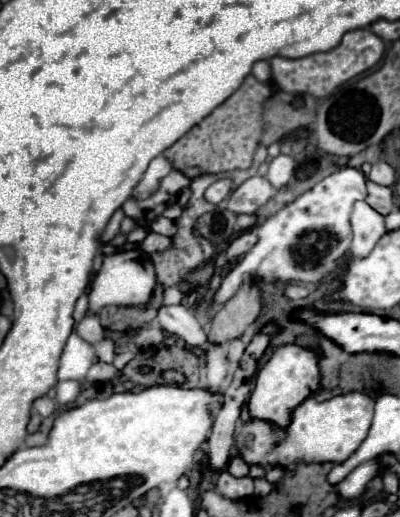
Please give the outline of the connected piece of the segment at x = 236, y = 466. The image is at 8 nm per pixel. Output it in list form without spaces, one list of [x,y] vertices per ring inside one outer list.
[[[233,456],[227,464],[227,472],[233,474],[235,478],[241,478],[241,476],[247,476],[249,474],[249,464],[241,458],[241,456]]]

